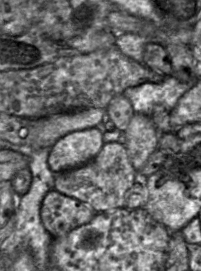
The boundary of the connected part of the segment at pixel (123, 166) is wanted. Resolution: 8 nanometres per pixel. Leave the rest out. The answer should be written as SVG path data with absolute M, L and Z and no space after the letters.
M108 142L104 143L99 153L86 163L56 174L53 189L89 205L95 213L101 213L123 208L126 193L136 181L137 171L128 157L124 144Z

